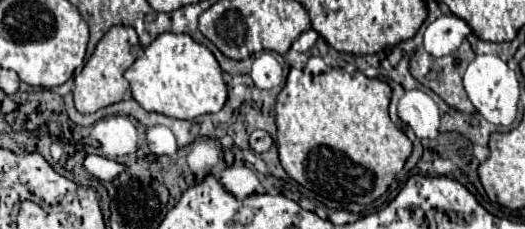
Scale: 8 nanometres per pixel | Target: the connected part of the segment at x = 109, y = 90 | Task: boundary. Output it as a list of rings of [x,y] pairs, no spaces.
[[[112,26],[102,40],[98,42],[94,54],[86,60],[82,72],[74,78],[74,102],[82,114],[92,114],[104,106],[120,102],[128,92],[128,80],[124,78],[126,68],[134,64],[140,56],[142,46],[138,42],[138,34],[130,26]]]

